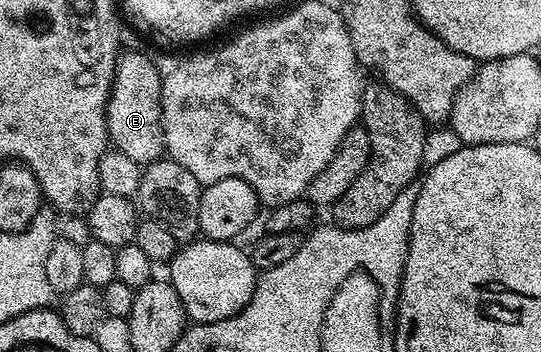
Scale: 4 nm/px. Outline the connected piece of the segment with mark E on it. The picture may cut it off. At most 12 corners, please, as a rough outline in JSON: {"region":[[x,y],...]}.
{"region":[[139,50],[118,59],[107,97],[114,149],[164,157],[163,80]]}

